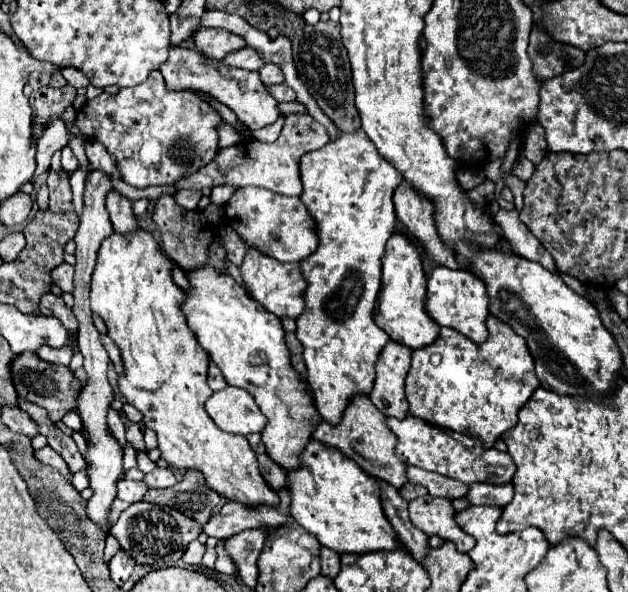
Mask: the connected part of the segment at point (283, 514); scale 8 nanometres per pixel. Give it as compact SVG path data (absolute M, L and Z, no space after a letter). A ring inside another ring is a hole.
M287 485L277 491L279 495L279 505L257 505L257 507L247 507L241 503L225 503L223 509L213 515L205 523L205 533L209 537L217 539L227 539L239 531L245 529L259 529L259 527L279 527L289 519L289 489Z

